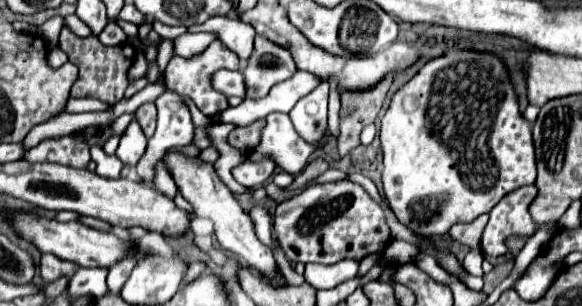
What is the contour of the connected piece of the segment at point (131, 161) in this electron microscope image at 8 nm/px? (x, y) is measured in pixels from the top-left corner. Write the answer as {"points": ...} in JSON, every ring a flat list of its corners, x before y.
{"points":[[133,118,131,124,127,126,127,130,121,134,121,142,115,152,123,164,129,165,130,171,126,178,133,182,137,182,137,160,145,154,145,150,147,150,147,138,145,138,137,118]]}

